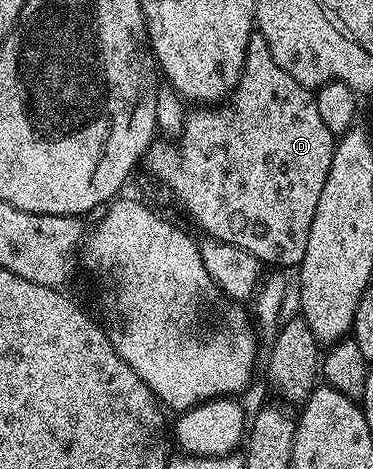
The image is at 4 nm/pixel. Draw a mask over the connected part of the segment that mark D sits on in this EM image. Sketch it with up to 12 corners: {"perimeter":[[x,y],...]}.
{"perimeter":[[252,34],[147,171],[204,236],[298,268],[337,137]]}

